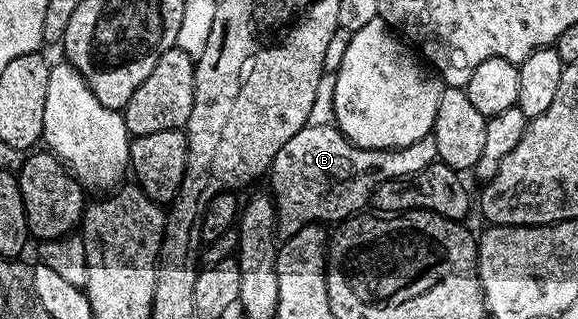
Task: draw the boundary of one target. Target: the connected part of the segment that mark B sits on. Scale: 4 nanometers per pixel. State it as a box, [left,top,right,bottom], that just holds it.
[267,123,438,237]

